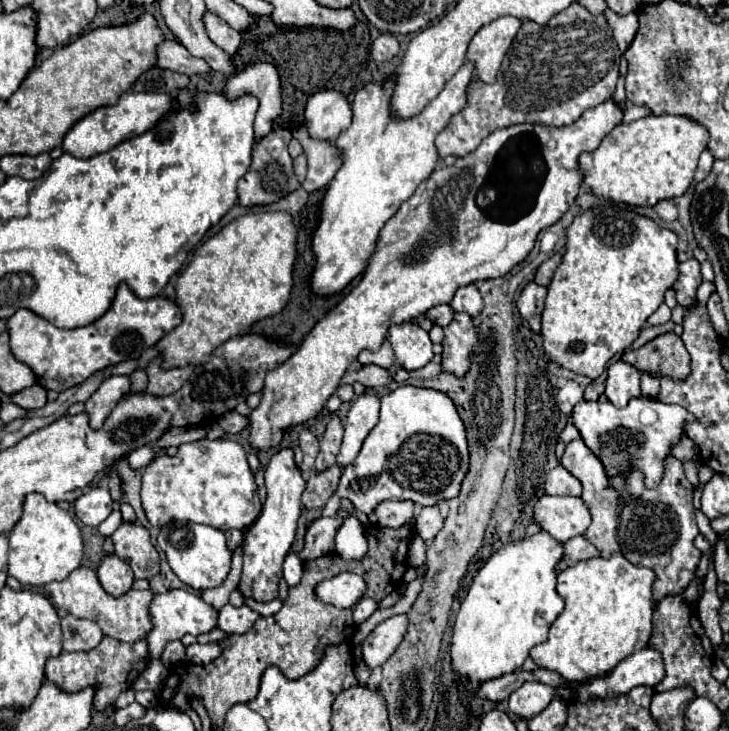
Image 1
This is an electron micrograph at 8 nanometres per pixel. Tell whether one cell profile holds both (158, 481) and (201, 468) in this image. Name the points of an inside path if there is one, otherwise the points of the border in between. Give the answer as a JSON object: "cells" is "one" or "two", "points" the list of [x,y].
{"cells":"one","points":[[163,478],[190,477]]}

